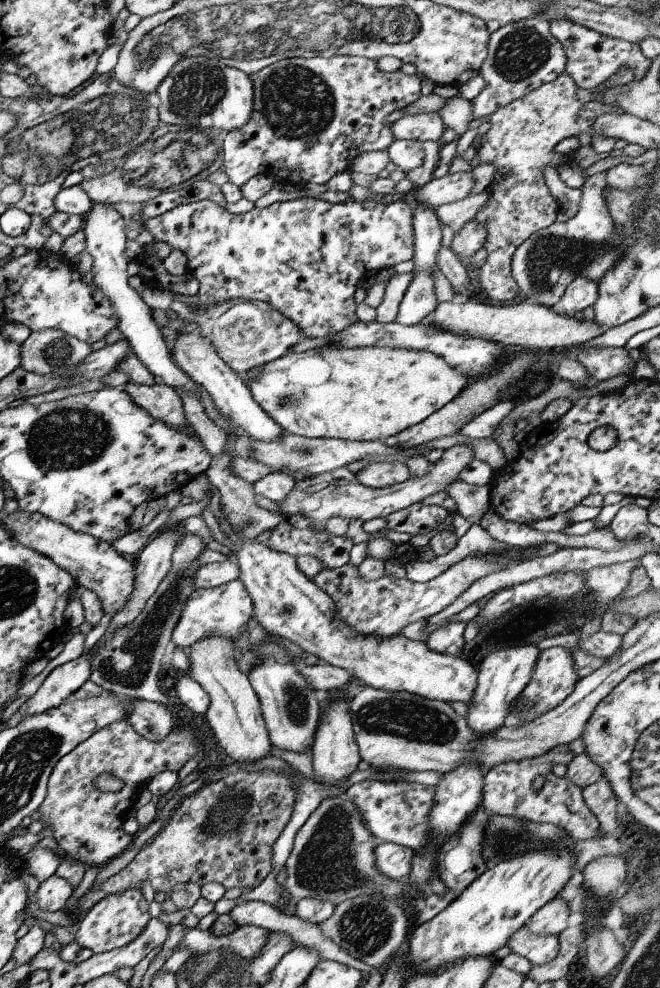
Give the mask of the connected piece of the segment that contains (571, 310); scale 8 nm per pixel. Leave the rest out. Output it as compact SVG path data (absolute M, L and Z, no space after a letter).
M577 277L566 287L559 301L550 309L556 313L573 317L575 312L592 306L597 299L597 286L587 278Z

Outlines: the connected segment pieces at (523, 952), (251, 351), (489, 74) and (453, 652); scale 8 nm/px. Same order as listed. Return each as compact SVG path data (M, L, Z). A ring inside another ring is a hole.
M523 924L505 944L514 954L525 958L532 966L541 966L558 954L557 935L533 934Z
M187 300L172 302L170 308L173 316L178 317L181 322L197 324L196 332L199 336L206 338L219 359L240 379L247 374L247 370L280 358L298 340L304 338L289 318L265 302L245 300L236 306L229 306L219 318L211 316L207 319L201 308L191 308Z
M532 17L501 25L487 40L486 58L479 70L485 87L470 101L473 119L489 117L531 90L552 82L564 73L565 64L561 44L551 36L546 20Z
M463 621L446 622L433 630L424 644L432 652L458 657L463 648L462 634L465 626L466 623Z

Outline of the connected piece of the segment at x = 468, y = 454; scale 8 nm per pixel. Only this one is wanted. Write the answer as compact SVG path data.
M460 444L443 450L439 460L428 467L427 472L419 478L409 478L403 483L398 483L387 488L373 489L365 487L357 482L354 474L348 472L345 467L337 468L329 472L312 475L308 478L295 481L291 494L285 496L283 502L277 502L283 517L291 514L301 514L309 518L314 524L323 525L329 518L341 516L345 521L361 520L368 521L373 518L386 518L411 504L420 503L422 499L438 492L445 492L449 484L459 479L460 471L469 462L474 460L474 452L471 446Z

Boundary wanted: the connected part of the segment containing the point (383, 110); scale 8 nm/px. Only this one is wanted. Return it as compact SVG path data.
M350 55L287 58L253 72L249 78L254 102L250 119L240 128L229 130L220 139L223 173L229 184L239 188L259 175L277 177L282 185L295 184L301 189L309 183L324 185L335 174L346 172L359 154L386 151L394 140L389 130L391 123L386 122L386 117L415 102L420 97L421 86L421 80L416 75L408 76L400 71L381 72L376 68L375 59Z

